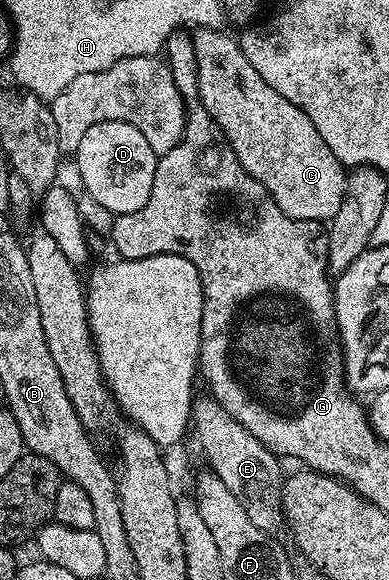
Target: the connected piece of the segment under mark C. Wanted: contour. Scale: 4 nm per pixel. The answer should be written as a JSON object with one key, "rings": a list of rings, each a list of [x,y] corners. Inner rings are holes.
{"rings":[[[197,27],[192,32],[193,48],[195,49],[195,65],[197,66],[197,97],[199,102],[207,109],[207,113],[215,121],[218,132],[224,135],[225,142],[229,144],[235,157],[243,165],[243,169],[283,209],[283,213],[292,219],[302,221],[315,221],[324,224],[339,213],[339,205],[345,200],[346,168],[327,149],[327,141],[319,137],[319,129],[311,125],[311,117],[299,109],[299,105],[291,105],[287,97],[275,93],[263,77],[251,66],[251,61],[243,53],[240,42],[224,30],[212,31],[209,27]]]}

